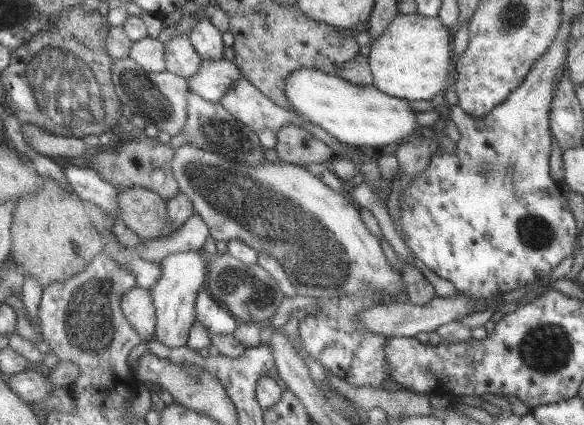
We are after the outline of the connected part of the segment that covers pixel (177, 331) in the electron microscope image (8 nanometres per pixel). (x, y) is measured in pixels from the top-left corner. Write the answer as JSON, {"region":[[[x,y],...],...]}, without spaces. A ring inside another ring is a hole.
{"region":[[[193,250],[171,254],[161,263],[163,274],[159,282],[151,288],[157,314],[156,339],[167,346],[180,349],[187,346],[191,325],[196,320],[194,301],[198,291],[204,287],[203,281],[207,277],[206,256],[202,251]]]}

